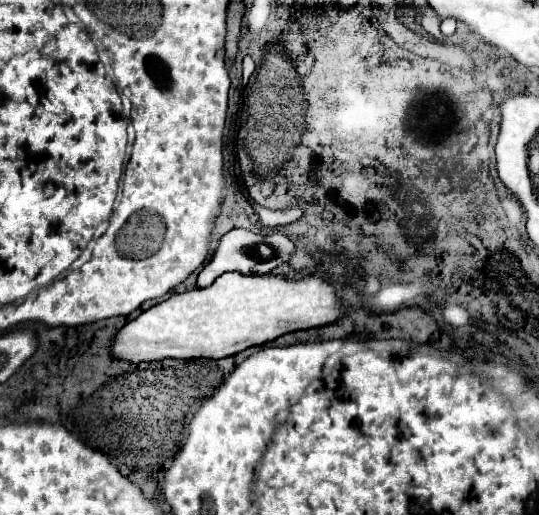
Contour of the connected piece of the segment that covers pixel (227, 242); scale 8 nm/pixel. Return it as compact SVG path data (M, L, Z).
M230 230L228 234L222 236L214 256L210 258L210 262L204 266L204 270L198 276L198 288L206 288L210 286L218 276L222 276L224 272L232 272L232 270L240 270L242 274L268 274L272 272L276 266L286 264L290 260L290 256L294 254L296 246L294 242L284 234L284 232L272 232L272 234L256 234L250 230Z

